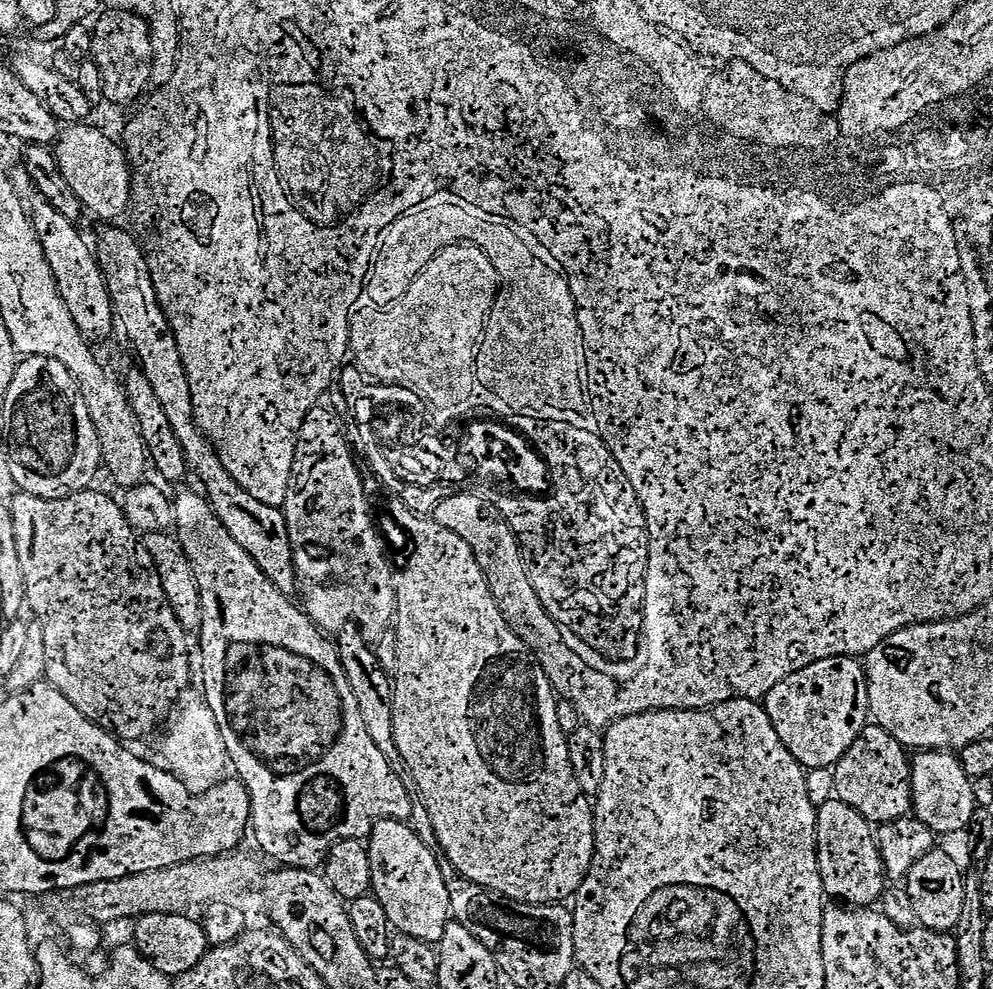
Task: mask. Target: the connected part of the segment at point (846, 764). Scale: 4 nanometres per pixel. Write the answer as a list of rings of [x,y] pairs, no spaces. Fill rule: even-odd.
[[[869,723],[862,730],[854,746],[850,746],[840,763],[835,765],[835,772],[835,799],[858,810],[858,814],[862,814],[862,818],[866,818],[871,825],[895,824],[913,811],[912,761],[909,753],[877,723]]]

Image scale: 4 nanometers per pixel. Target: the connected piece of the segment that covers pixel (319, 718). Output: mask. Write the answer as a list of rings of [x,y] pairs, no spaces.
[[[231,642],[225,648],[224,680],[206,679],[206,698],[216,717],[223,718],[228,710],[254,710],[256,714],[265,714],[265,719],[270,720],[270,726],[275,726],[282,738],[288,738],[288,754],[292,758],[318,760],[337,745],[339,716],[345,701],[339,696],[338,690],[334,690],[334,680],[329,679],[328,674],[298,654],[274,645]]]

